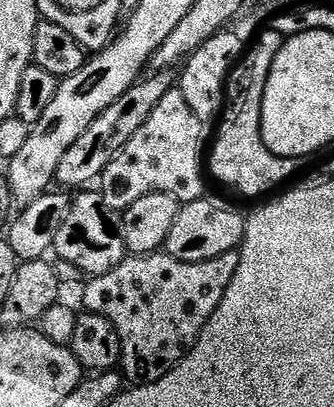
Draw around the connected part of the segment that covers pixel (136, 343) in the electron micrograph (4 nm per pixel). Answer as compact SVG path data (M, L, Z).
M163 250L149 256L128 255L120 259L118 264L108 267L101 275L86 281L82 307L113 322L117 338L121 338L119 362L122 375L135 386L152 384L165 378L169 370L176 368L187 357L192 346L199 340L201 330L205 330L209 318L213 318L217 306L221 306L221 298L225 298L225 290L229 290L229 282L233 282L233 274L237 274L238 265L238 251L221 254L221 258L209 258L205 262L181 262Z

